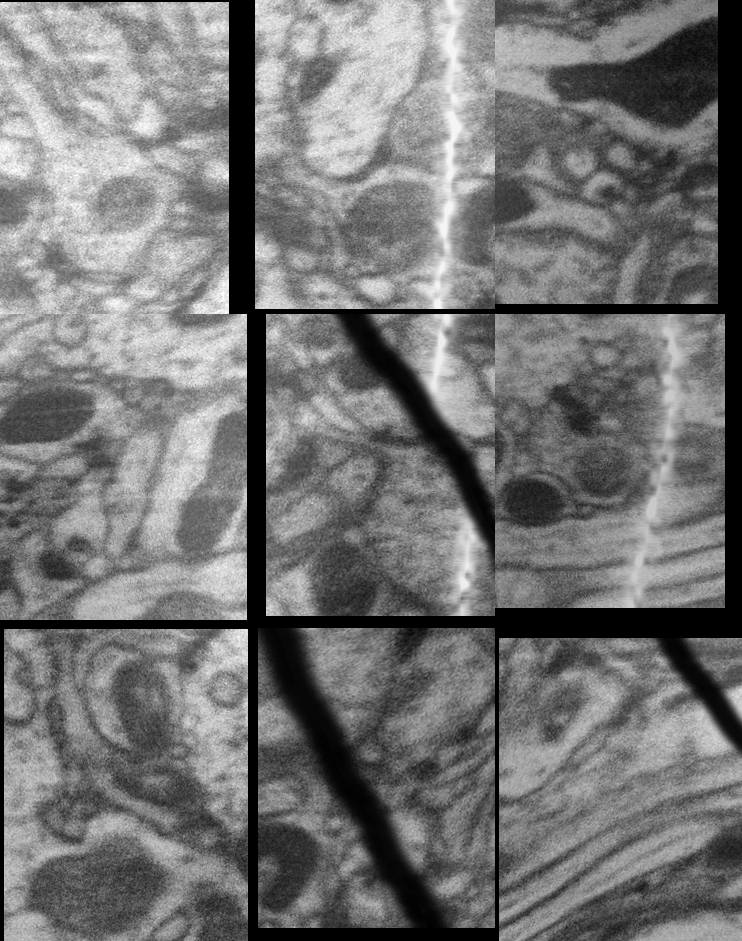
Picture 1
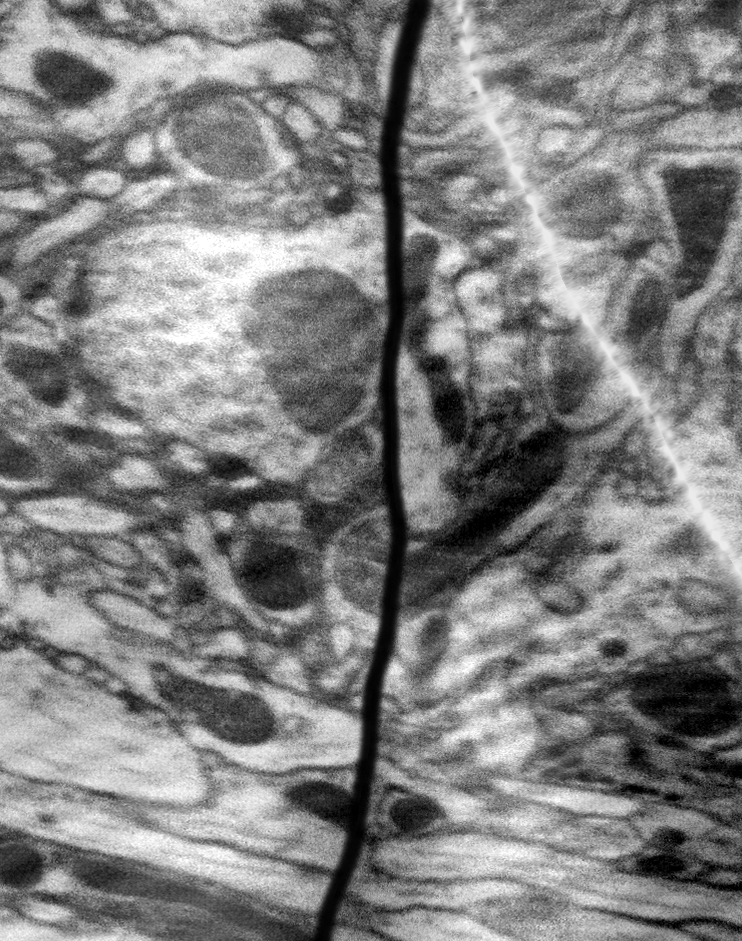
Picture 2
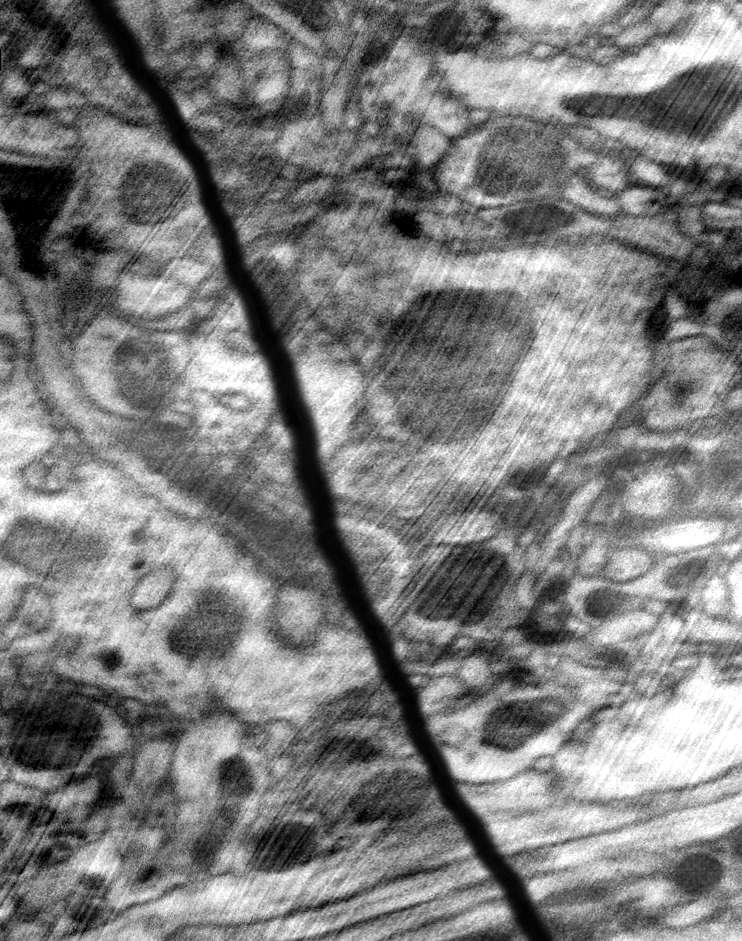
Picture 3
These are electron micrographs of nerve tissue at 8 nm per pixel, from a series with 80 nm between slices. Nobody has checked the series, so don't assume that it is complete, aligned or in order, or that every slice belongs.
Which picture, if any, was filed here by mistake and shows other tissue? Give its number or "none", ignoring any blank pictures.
none

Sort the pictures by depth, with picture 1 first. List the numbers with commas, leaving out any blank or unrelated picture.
1, 3, 2

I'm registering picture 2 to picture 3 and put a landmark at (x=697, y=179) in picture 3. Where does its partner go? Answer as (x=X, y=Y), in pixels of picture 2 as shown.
(x=57, y=160)

